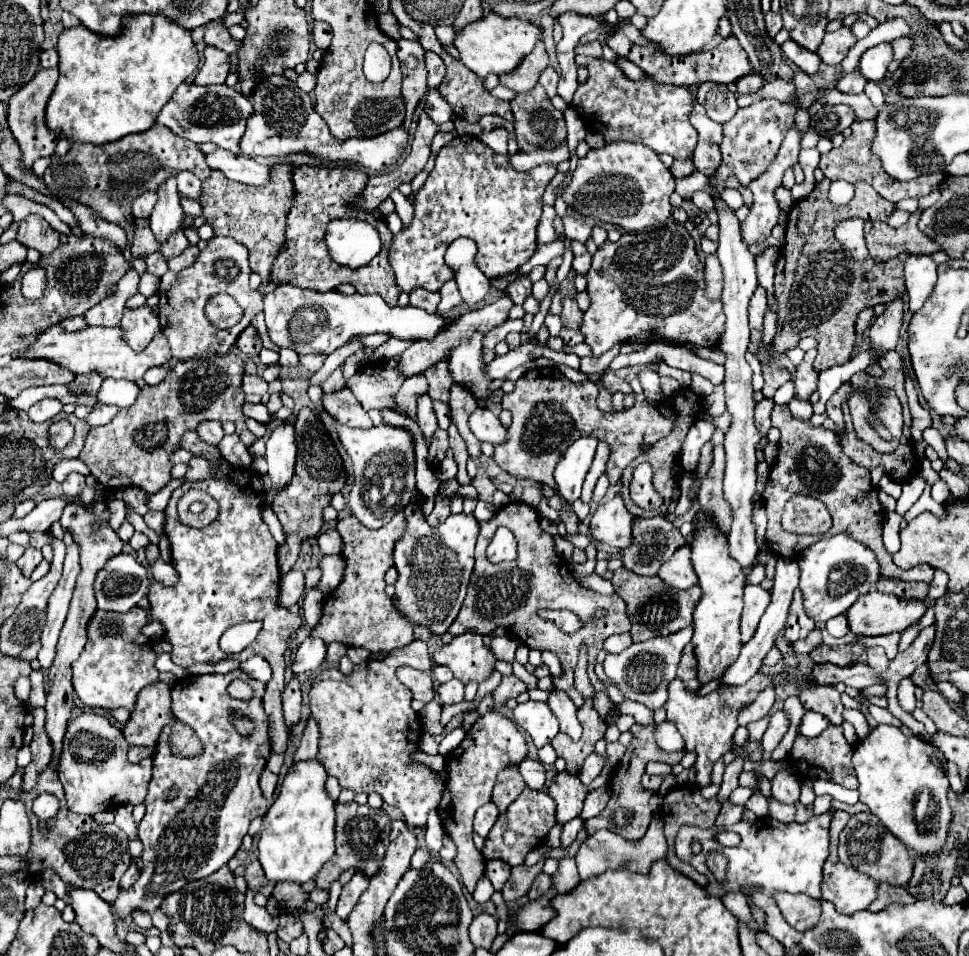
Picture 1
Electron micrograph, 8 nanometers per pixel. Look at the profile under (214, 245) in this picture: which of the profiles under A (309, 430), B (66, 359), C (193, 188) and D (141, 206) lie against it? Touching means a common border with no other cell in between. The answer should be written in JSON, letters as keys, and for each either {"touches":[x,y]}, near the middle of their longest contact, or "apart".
{"A":"apart","B":{"touches":[168,344]},"C":"apart","D":"apart"}

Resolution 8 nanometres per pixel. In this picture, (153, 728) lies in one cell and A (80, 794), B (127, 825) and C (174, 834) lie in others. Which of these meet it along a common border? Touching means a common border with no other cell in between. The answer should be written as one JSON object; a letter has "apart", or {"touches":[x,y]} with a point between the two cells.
{"A":{"touches":[124,738]},"B":"apart","C":{"touches":[170,701]}}

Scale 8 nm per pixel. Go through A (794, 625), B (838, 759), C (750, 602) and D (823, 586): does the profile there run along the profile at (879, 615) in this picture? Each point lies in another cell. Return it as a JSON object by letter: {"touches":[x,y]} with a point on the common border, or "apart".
{"A":"apart","B":"apart","C":"apart","D":{"touches":[855,601]}}

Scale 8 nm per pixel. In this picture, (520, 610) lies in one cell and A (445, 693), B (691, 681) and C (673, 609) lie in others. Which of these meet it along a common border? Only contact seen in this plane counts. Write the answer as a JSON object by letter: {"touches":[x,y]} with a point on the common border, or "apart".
{"A":"apart","B":"apart","C":{"touches":[626,610]}}

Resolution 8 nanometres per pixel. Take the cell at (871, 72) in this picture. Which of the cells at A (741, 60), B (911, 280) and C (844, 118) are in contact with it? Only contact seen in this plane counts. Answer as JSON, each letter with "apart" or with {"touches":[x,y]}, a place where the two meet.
{"A":"apart","B":"apart","C":"apart"}

